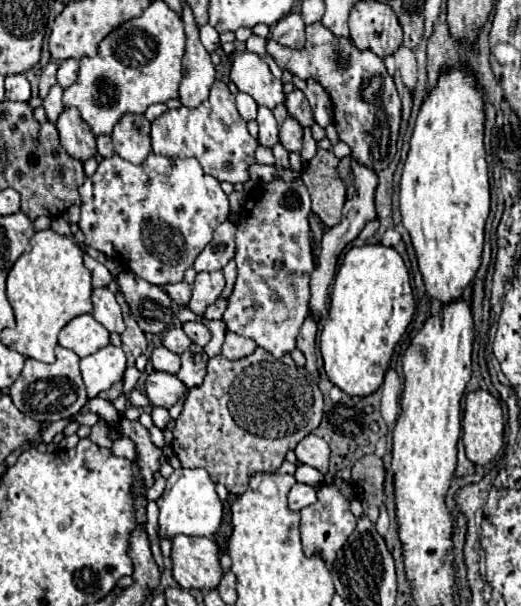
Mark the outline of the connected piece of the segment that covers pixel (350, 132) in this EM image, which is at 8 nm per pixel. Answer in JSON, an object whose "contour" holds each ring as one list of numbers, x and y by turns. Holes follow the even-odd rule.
{"contour":[[321,22,307,26,307,44,303,50,283,48,275,40,267,42,267,52,279,64,279,68,289,70,291,74,307,80,315,78,331,94,335,106,335,128,339,138,351,148,351,158,357,162,381,172,389,166,397,150,399,124,401,124,401,100,395,90,393,78,387,74,385,64,373,52,359,52,349,40,339,44],[335,52,347,52,349,66,339,68,335,64]]}

